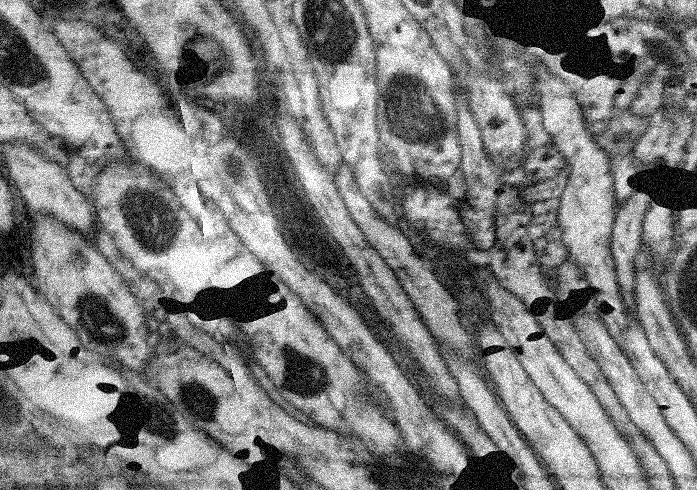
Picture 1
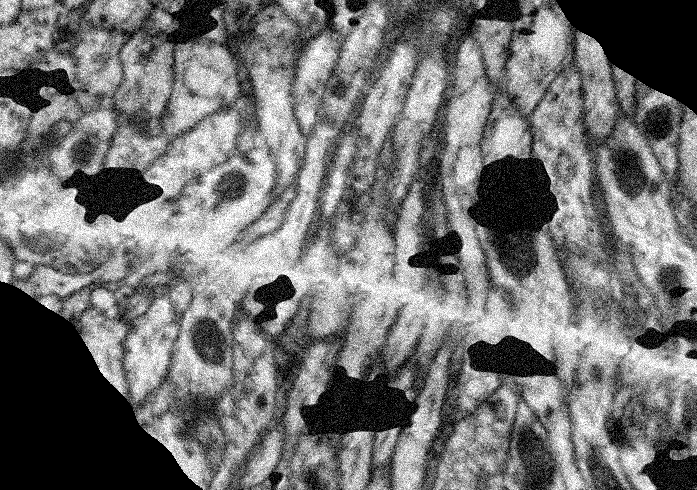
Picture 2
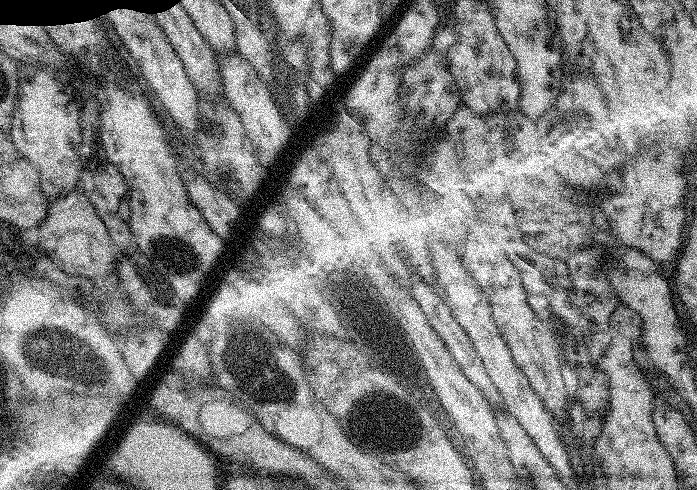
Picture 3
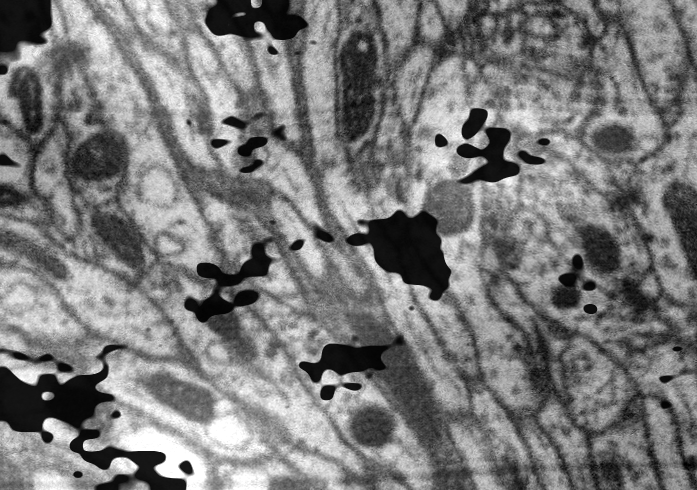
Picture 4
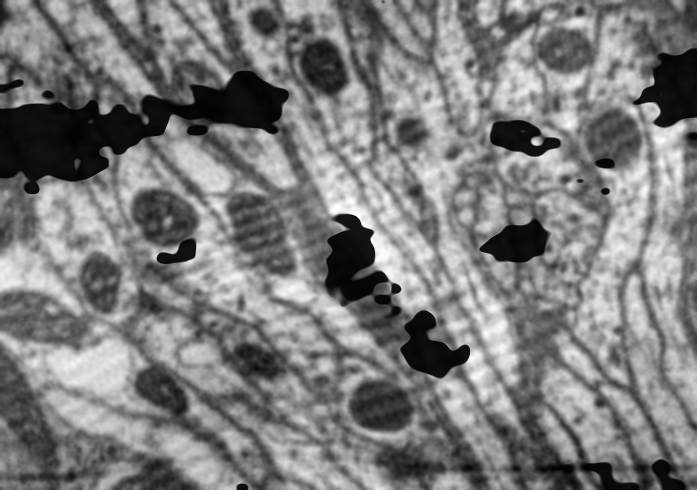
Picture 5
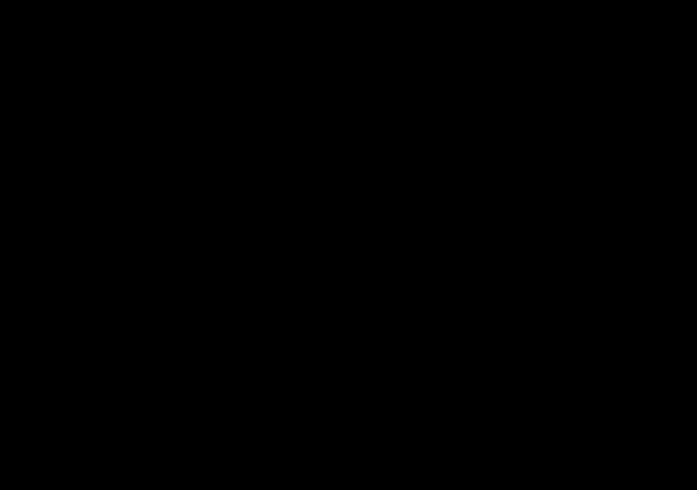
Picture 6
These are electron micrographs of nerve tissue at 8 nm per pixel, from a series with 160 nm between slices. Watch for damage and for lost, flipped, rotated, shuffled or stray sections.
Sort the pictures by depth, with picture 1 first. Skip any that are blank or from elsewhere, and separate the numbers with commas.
1, 5, 3, 4, 2

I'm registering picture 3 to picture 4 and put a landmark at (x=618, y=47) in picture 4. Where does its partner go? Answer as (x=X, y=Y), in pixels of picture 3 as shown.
(x=584, y=39)

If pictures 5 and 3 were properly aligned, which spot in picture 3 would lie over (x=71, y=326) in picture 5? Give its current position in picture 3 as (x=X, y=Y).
(x=94, y=362)

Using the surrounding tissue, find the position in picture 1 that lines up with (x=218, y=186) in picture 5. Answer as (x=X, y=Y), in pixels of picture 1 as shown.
(x=196, y=144)

